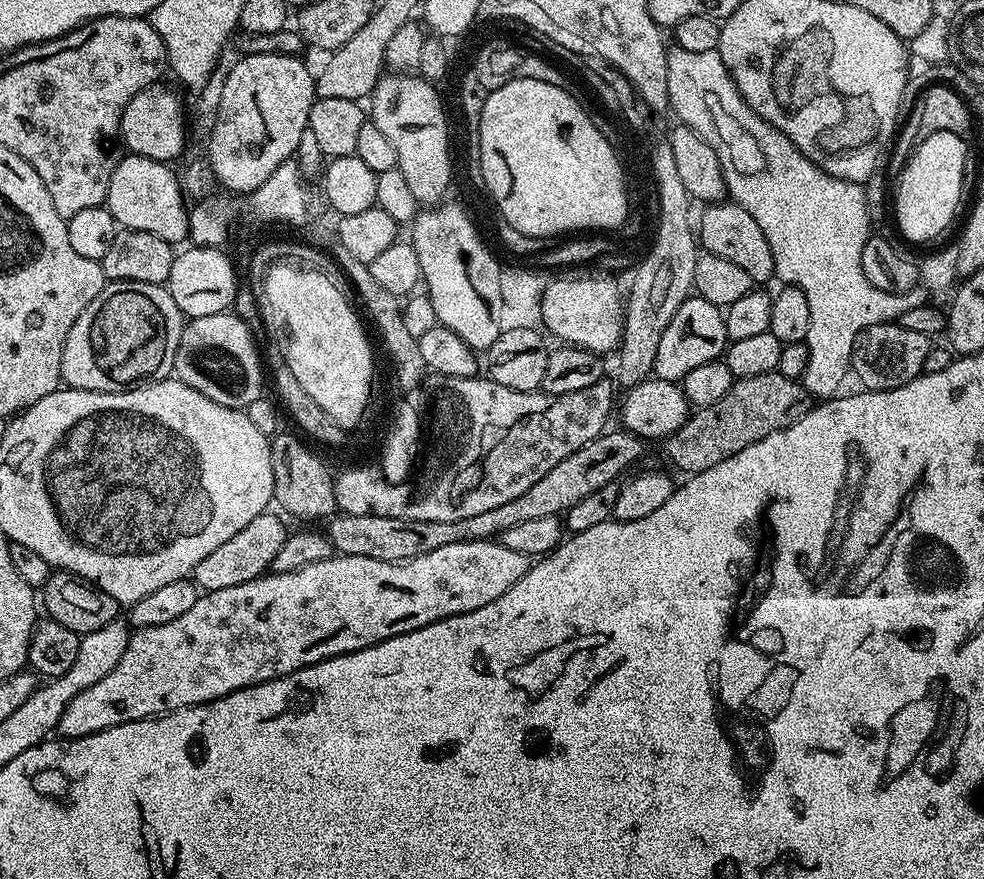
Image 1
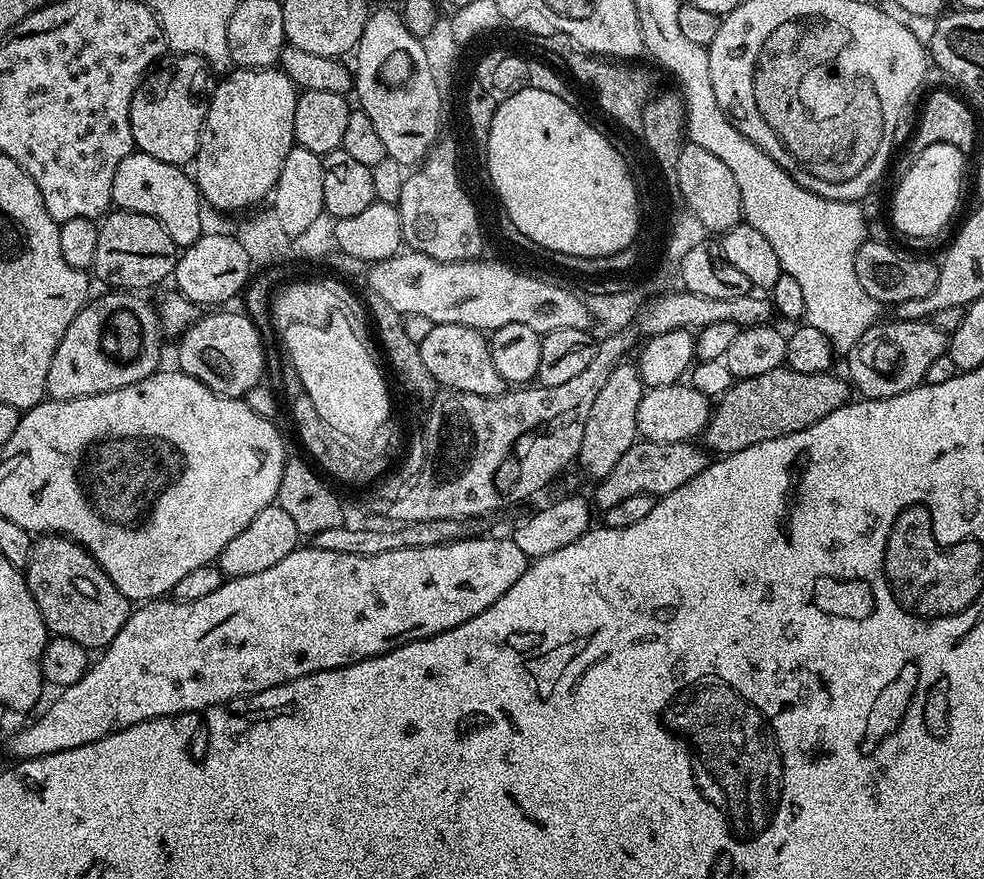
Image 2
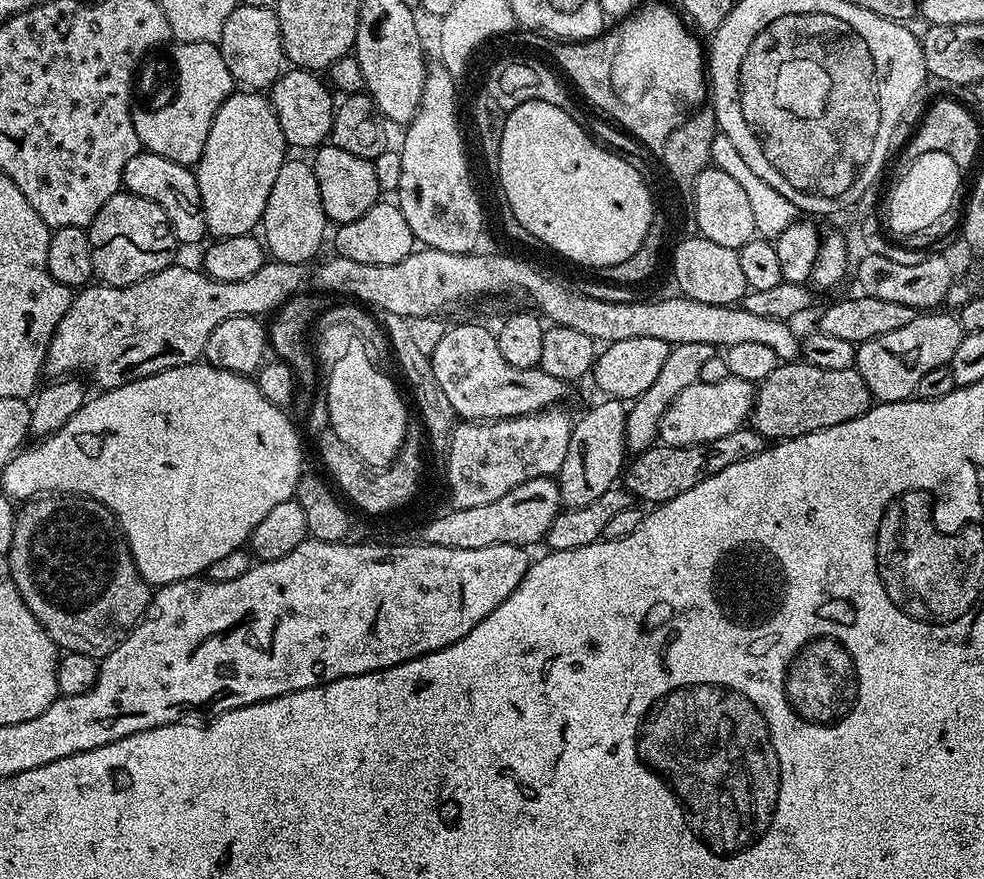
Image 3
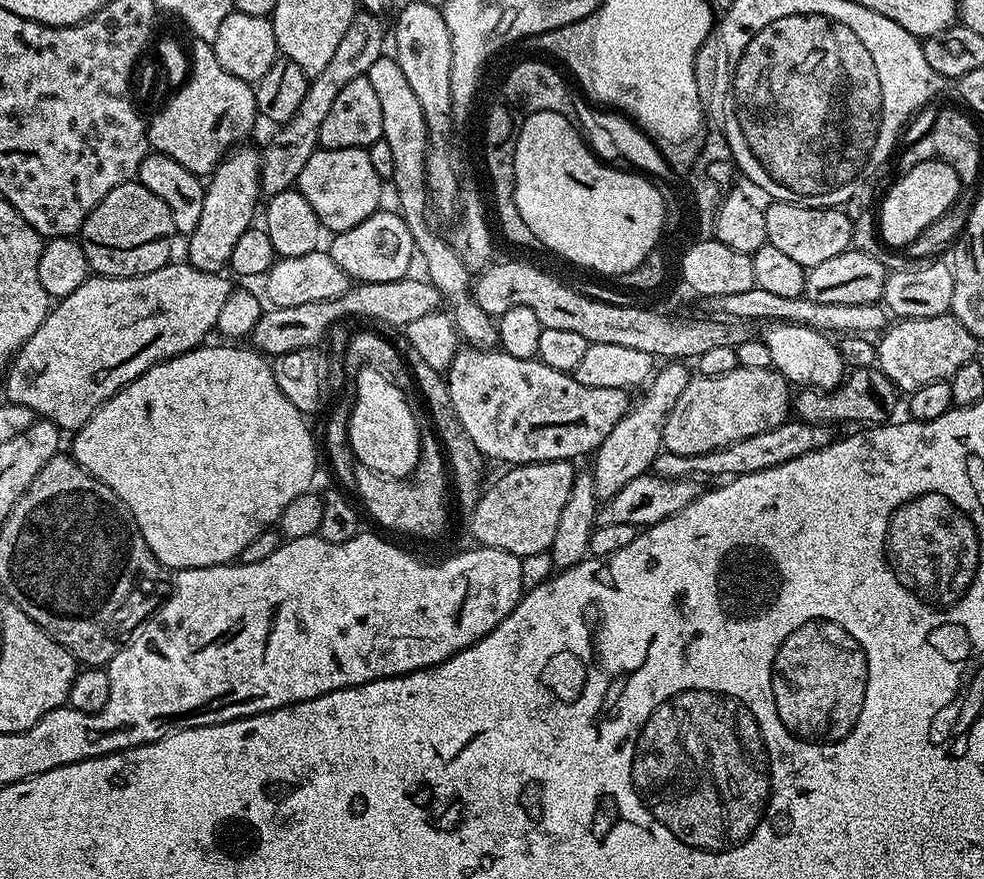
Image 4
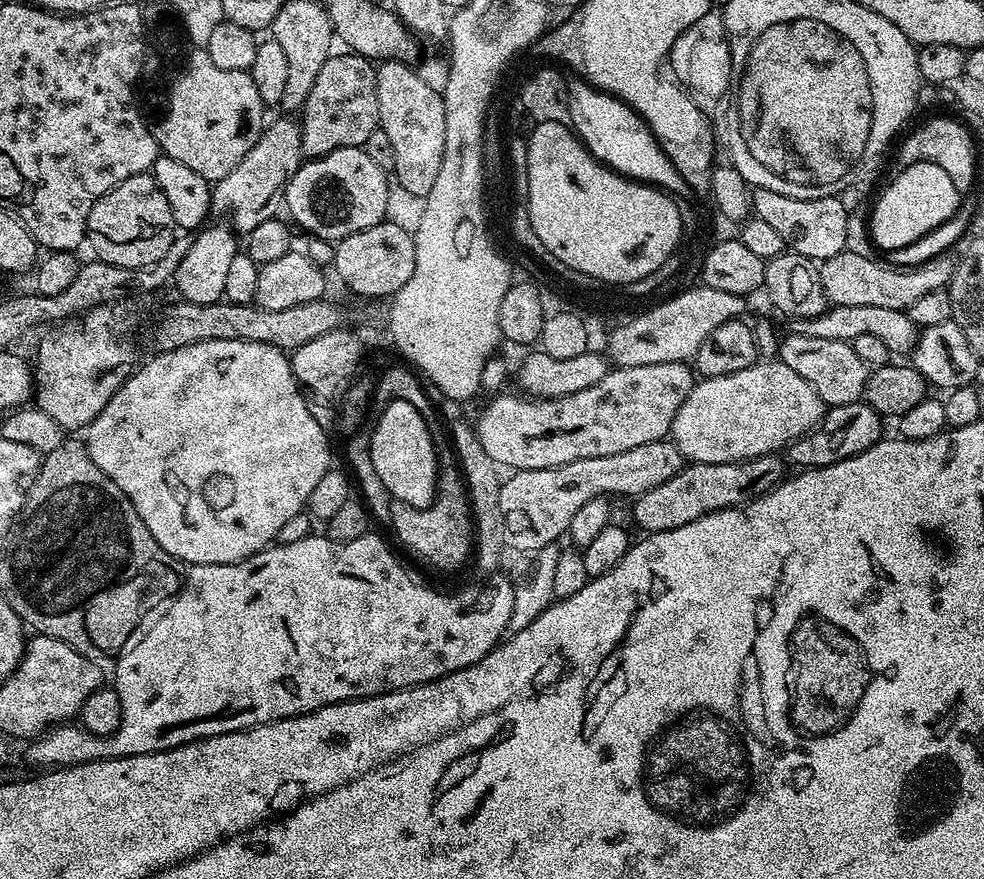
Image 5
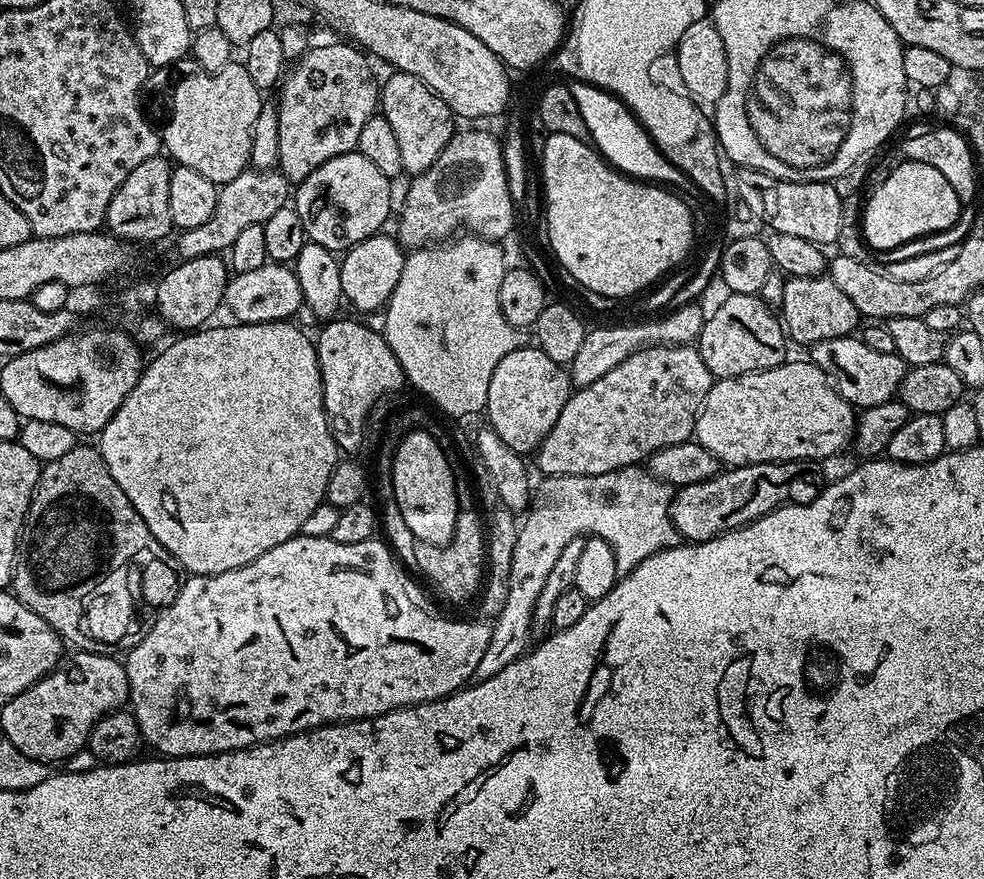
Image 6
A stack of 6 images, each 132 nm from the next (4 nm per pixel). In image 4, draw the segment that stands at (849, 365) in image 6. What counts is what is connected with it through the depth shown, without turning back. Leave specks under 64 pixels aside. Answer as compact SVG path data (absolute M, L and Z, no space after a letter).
M776 322L771 325L768 333L762 336L770 350L771 367L779 372L789 385L806 388L822 388L831 390L840 385L846 375L846 365L839 347L832 344L827 335L802 324Z

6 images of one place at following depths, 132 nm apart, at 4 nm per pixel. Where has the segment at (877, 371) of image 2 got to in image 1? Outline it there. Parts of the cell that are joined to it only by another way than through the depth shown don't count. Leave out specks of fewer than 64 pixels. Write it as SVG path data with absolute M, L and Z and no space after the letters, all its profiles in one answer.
M897 322L875 324L862 330L862 334L854 342L851 371L869 392L897 388L924 372L929 347L930 338L926 334L904 329Z

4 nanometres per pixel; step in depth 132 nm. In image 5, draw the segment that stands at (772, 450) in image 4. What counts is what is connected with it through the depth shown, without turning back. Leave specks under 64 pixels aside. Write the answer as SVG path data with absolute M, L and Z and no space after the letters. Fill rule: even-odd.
M863 399L845 404L833 404L825 411L819 424L805 436L800 436L786 449L786 460L789 465L797 464L797 469L825 468L834 462L854 458L862 450L870 450L882 438L880 432L882 417ZM788 455L788 456L787 456ZM792 463L792 464L791 464Z

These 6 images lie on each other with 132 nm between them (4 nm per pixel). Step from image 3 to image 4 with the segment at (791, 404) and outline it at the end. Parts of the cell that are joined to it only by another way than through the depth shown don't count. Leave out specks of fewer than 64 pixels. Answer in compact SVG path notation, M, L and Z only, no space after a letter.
M879 367L853 368L841 380L837 388L825 390L822 388L801 387L794 396L794 412L799 419L811 424L835 425L836 420L853 420L856 426L879 426L889 419L888 416L896 408L898 390L882 374Z

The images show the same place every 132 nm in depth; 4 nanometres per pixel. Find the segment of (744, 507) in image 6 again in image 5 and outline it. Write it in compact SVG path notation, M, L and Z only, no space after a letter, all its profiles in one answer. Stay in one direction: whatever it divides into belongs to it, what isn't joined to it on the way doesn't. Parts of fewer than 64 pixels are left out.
M776 454L740 460L736 464L689 463L678 474L674 474L670 482L662 482L662 486L654 486L654 490L646 490L646 494L635 497L632 516L645 533L674 530L711 512L749 504L785 479L784 468L785 461Z

